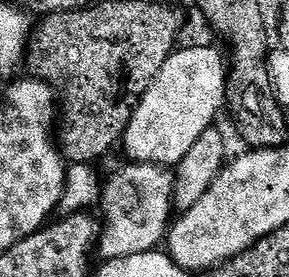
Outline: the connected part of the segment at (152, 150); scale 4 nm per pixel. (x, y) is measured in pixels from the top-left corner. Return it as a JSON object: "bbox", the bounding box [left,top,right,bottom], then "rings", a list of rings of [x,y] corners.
{"bbox":[121,45,227,167],"rings":[[[195,45],[192,49],[176,48],[165,59],[161,71],[157,71],[153,83],[149,83],[145,95],[133,111],[133,119],[121,142],[121,149],[131,156],[128,158],[135,163],[164,167],[174,167],[181,159],[185,159],[189,147],[193,147],[193,143],[197,143],[197,139],[201,139],[201,135],[205,135],[205,131],[216,124],[215,116],[219,108],[224,108],[227,99],[227,70],[224,54],[222,57],[217,50],[207,45]]]}

